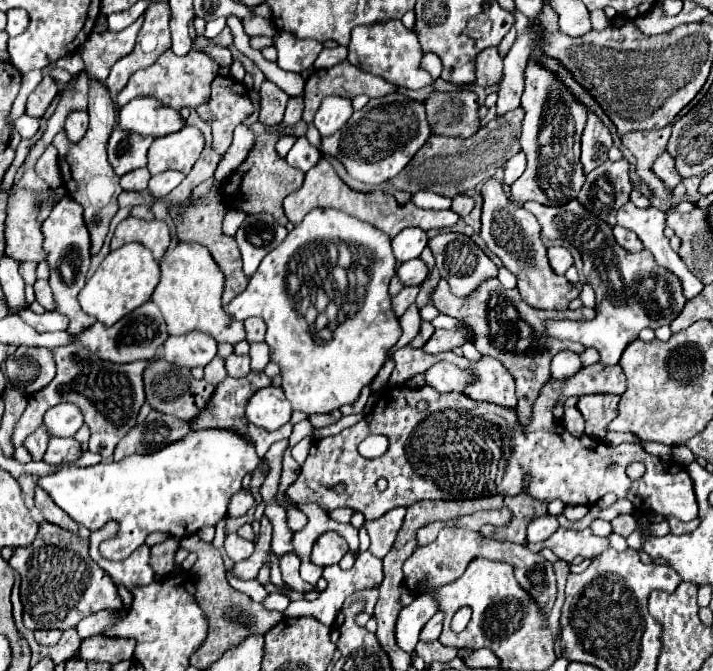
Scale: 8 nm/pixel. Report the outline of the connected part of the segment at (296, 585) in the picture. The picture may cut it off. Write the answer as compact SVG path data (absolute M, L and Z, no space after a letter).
M288 553L288 555L280 557L278 563L280 563L280 569L282 569L282 579L284 579L284 583L288 587L292 587L298 593L308 593L308 591L314 589L310 583L306 583L306 581L300 579L300 559L296 555Z

